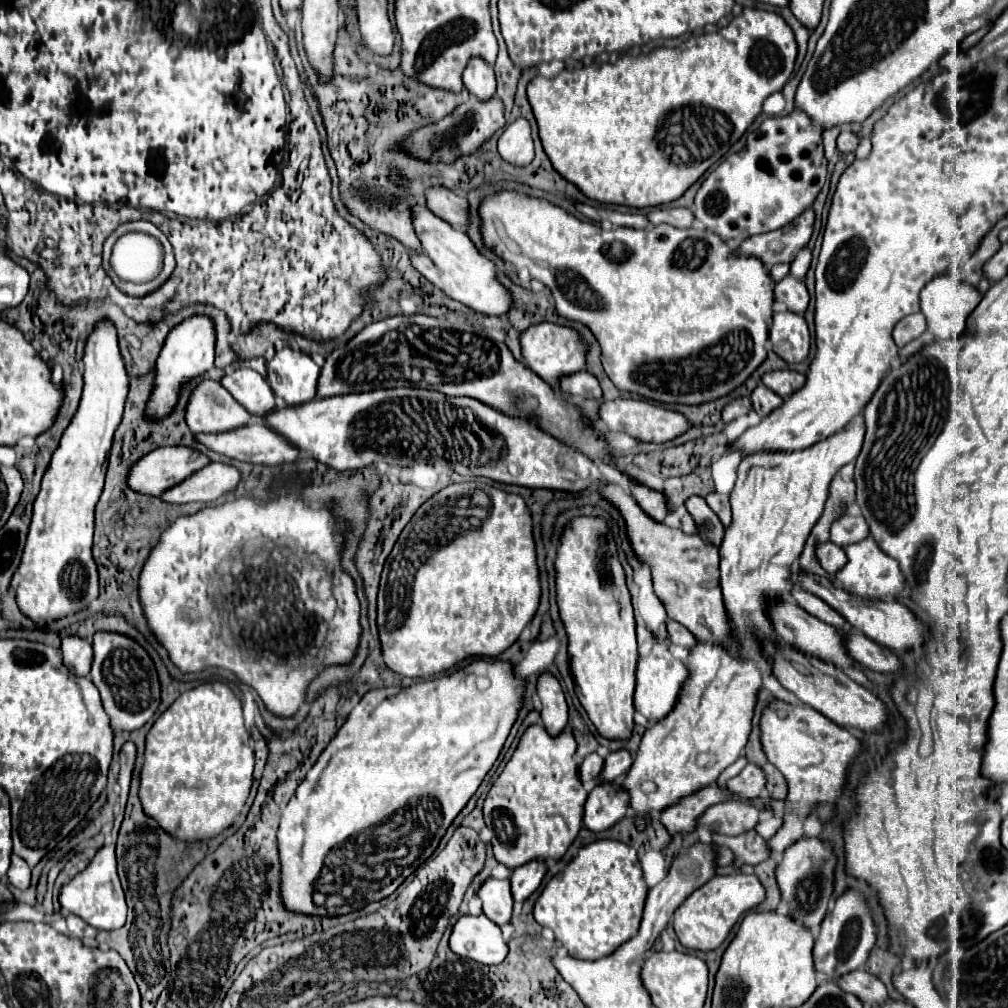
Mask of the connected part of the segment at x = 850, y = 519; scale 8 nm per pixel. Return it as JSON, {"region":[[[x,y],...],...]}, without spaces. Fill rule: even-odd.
{"region":[[[852,514],[840,516],[830,528],[830,540],[838,546],[846,546],[850,542],[860,542],[868,534],[870,532],[868,532],[868,524],[864,522],[864,518],[852,516]]]}

